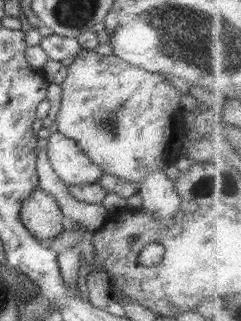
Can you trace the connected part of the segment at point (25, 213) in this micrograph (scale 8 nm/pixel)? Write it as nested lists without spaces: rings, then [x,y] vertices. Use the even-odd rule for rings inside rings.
[[[35,189],[20,209],[21,223],[37,238],[49,245],[65,228],[65,217],[52,195]]]

